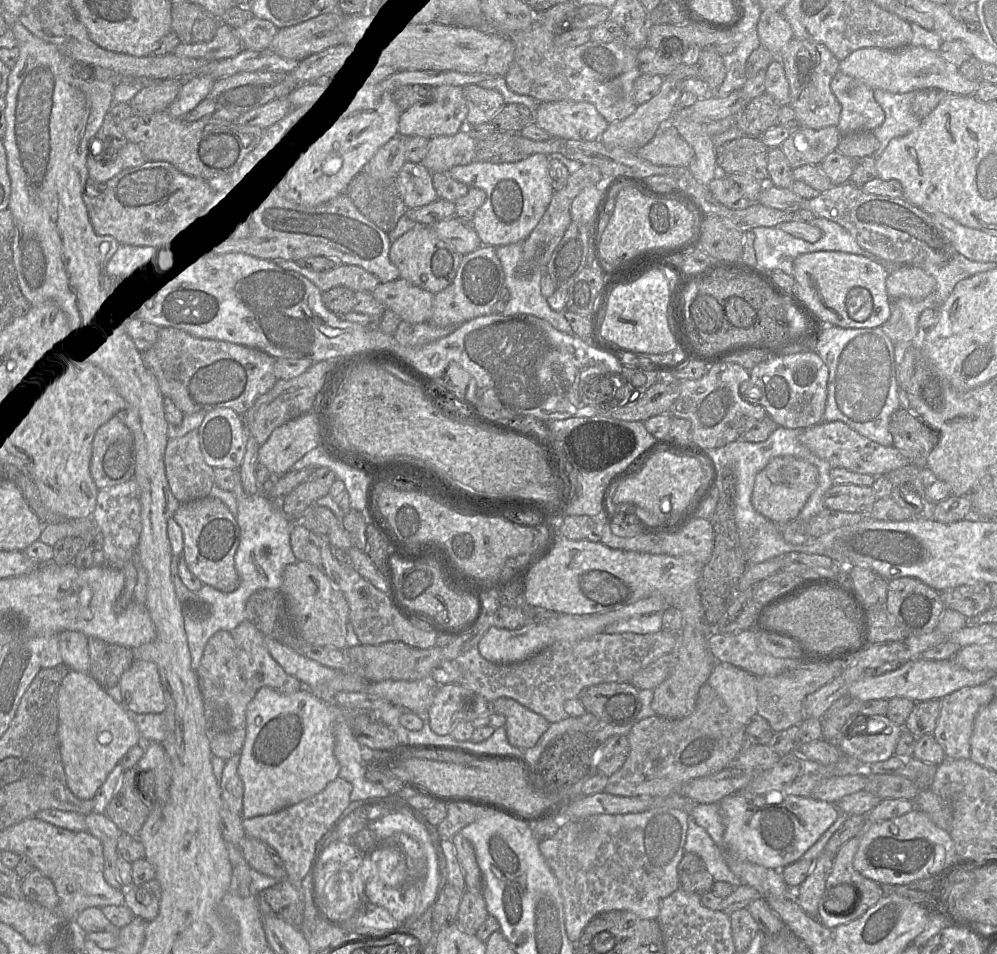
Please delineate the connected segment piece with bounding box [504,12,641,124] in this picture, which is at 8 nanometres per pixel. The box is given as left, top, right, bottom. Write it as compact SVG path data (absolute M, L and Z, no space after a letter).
M534 12L531 26L511 33L510 39L515 46L514 60L504 78L514 93L531 96L538 102L588 102L596 107L608 124L624 120L636 111L638 106L634 101L634 83L641 75L637 61L639 52L627 47L621 39L608 43L588 41L576 47L558 47L554 43L555 35L542 25Z

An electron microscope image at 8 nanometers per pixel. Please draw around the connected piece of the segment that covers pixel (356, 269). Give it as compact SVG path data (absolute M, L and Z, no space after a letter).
M276 258L273 261L280 267L299 273L315 284L321 292L325 292L335 286L344 286L357 291L372 291L380 283L372 273L360 266L340 263L335 268L327 271L312 271L301 267L295 261Z

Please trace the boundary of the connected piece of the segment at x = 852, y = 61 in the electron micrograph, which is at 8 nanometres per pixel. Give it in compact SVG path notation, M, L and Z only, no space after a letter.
M906 46L897 50L863 48L839 62L839 72L865 83L870 88L890 93L939 89L946 94L969 96L978 90L980 82L966 79L955 65L945 61L938 52L923 46Z

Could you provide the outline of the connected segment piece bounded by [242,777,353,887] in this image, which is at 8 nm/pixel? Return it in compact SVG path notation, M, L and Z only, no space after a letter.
M337 777L320 793L273 814L243 819L242 826L246 835L263 841L277 851L285 865L287 880L298 887L311 868L318 841L332 831L351 803L352 789L350 782Z

